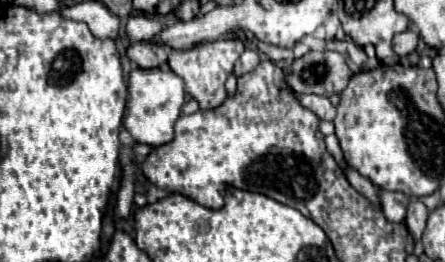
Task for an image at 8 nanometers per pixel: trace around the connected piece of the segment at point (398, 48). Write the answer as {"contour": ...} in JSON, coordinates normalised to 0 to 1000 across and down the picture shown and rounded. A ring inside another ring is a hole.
{"contour":[[[912,115],[912,122],[890,130],[890,145],[881,153],[881,183],[894,214],[917,214],[921,198],[935,191],[939,153],[944,153],[944,137],[930,115]]]}

